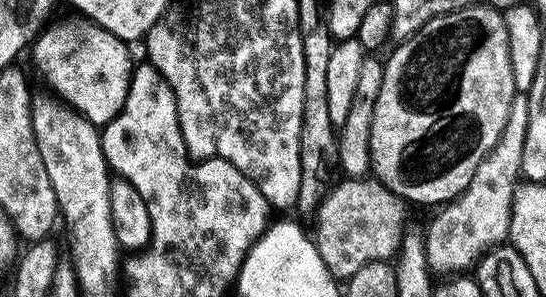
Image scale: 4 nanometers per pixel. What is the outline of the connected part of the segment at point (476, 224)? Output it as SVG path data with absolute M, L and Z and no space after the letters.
M522 92L515 93L504 132L500 132L500 140L496 140L488 157L476 168L470 187L453 202L443 205L431 220L430 227L425 227L426 260L431 271L465 271L462 270L465 266L473 267L487 248L499 245L509 235L514 192L520 185L529 115L529 97Z

